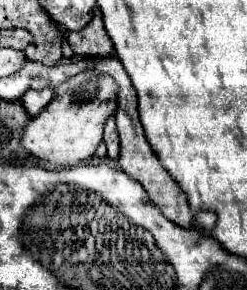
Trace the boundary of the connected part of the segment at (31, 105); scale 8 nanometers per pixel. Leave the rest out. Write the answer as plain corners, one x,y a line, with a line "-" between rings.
48,86
48,88
44,88
44,90
28,90
28,92
22,96
22,104
24,104
26,114
32,118
32,116
36,116
42,108
46,108
52,98
54,98
54,86

